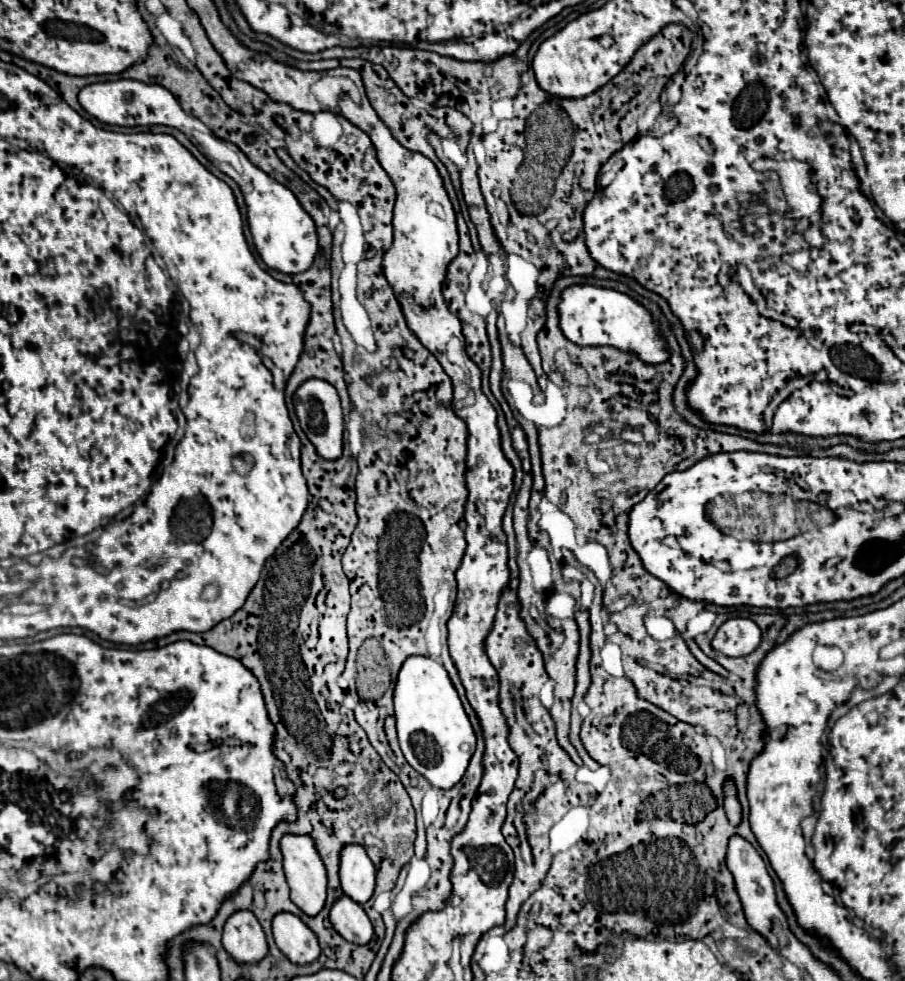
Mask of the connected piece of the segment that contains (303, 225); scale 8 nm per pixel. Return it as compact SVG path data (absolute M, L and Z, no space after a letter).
M245 163L243 169L247 173L247 187L243 189L247 195L247 223L253 235L255 249L261 255L263 263L271 269L291 275L307 271L317 253L317 233L313 219L305 213L297 197L285 185L277 183L255 165Z

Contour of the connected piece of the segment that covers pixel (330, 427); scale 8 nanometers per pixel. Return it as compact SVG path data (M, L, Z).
M307 379L303 381L295 391L295 413L299 417L301 429L309 437L309 441L315 445L317 453L325 459L337 459L341 457L343 449L343 409L337 395L337 389L321 379Z

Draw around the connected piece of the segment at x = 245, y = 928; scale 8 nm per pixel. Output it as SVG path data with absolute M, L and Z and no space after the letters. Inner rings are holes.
M235 911L223 927L223 947L225 951L241 963L253 963L265 957L267 941L257 917L247 911Z

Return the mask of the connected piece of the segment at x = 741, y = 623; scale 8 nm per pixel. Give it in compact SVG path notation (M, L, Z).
M729 619L725 621L715 637L713 637L713 649L721 651L727 657L741 657L749 655L751 651L757 649L761 643L761 631L751 619Z

